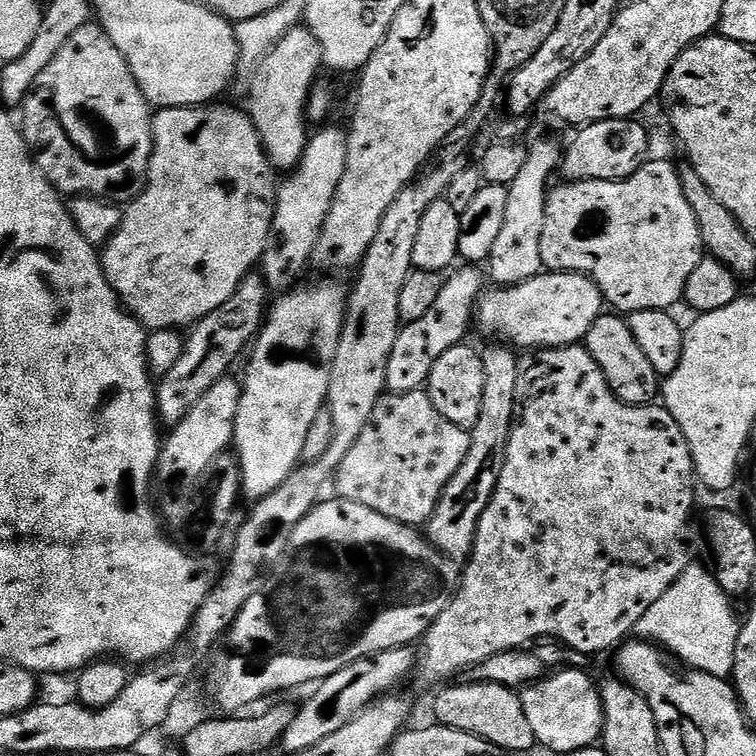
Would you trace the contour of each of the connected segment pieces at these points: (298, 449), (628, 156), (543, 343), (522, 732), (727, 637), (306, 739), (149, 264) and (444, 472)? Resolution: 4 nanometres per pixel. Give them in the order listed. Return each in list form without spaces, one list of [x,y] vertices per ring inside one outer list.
[[[320,278],[317,284],[308,284],[305,288],[293,287],[283,293],[280,300],[267,309],[266,319],[251,345],[252,361],[248,364],[248,373],[242,376],[242,391],[238,418],[234,422],[235,455],[240,457],[240,479],[242,492],[249,501],[260,500],[266,494],[278,490],[286,478],[301,463],[302,442],[306,442],[306,433],[318,415],[318,410],[326,407],[330,370],[334,354],[338,354],[338,342],[344,325],[344,310],[348,307],[347,287],[335,284],[335,279]]]
[[[629,118],[626,120],[599,120],[593,124],[583,125],[580,132],[573,138],[562,152],[562,159],[558,169],[559,175],[565,181],[577,180],[629,180],[636,171],[649,159],[648,132],[639,124],[639,119]]]
[[[549,272],[530,278],[521,284],[500,286],[489,291],[481,299],[474,320],[488,336],[497,336],[497,341],[507,342],[520,350],[539,350],[541,348],[564,348],[567,344],[580,344],[584,336],[594,326],[594,322],[606,308],[606,301],[600,288],[589,276],[577,272]]]
[[[474,680],[472,684],[455,684],[443,687],[446,689],[437,694],[435,723],[478,734],[499,751],[528,752],[535,749],[534,730],[515,689],[481,680]]]
[[[689,563],[688,569],[642,614],[634,632],[642,641],[651,641],[667,650],[689,669],[731,677],[741,621],[736,620],[733,601],[718,586],[716,576],[702,565]]]
[[[405,646],[366,656],[319,681],[314,688],[316,693],[297,707],[294,722],[290,722],[284,735],[282,748],[299,754],[302,750],[310,750],[310,746],[318,746],[322,738],[334,734],[334,730],[342,730],[342,726],[349,724],[366,705],[399,689],[396,687],[417,667],[418,656],[412,651],[411,647]]]
[[[209,102],[203,106],[190,108],[162,108],[152,117],[152,157],[148,167],[148,179],[143,192],[123,209],[124,217],[118,230],[108,239],[102,249],[102,263],[104,273],[110,286],[116,291],[116,296],[127,311],[131,312],[145,329],[157,332],[158,330],[184,330],[195,326],[206,314],[218,310],[222,302],[238,290],[238,286],[259,265],[260,256],[270,234],[270,226],[276,209],[276,193],[278,191],[277,169],[272,167],[264,147],[260,141],[258,130],[248,116],[247,111],[236,108],[227,108],[224,102]]]
[[[427,391],[406,394],[388,392],[374,406],[374,414],[370,414],[370,422],[366,422],[358,442],[354,442],[346,458],[342,458],[342,466],[334,477],[335,495],[342,500],[358,502],[399,524],[427,525],[438,506],[444,487],[450,478],[454,478],[458,466],[462,466],[471,445],[469,429],[454,426],[450,418],[442,418],[442,414],[438,414],[438,406],[430,402]]]

